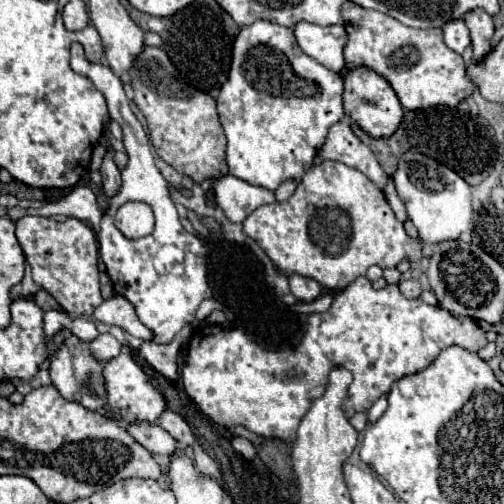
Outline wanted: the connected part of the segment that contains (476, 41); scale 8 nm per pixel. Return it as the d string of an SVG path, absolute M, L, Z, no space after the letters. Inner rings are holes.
M474 9L464 17L470 35L472 35L472 63L480 63L488 51L492 51L492 35L494 35L494 23L488 13L482 9Z

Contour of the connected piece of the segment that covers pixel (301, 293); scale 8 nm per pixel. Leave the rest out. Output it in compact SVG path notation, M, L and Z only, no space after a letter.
M290 275L290 293L298 299L298 301L314 301L320 297L322 287L310 279L310 277L302 277L302 275Z

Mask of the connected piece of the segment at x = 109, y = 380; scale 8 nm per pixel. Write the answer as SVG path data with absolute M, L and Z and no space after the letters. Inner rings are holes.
M120 353L116 359L106 363L104 379L106 379L108 403L110 403L112 409L120 411L120 419L122 421L150 421L150 423L154 423L162 415L162 411L166 409L164 397L152 387L152 383L148 381L146 373L126 353Z

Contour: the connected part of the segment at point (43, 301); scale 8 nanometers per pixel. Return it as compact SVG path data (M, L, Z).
M40 289L36 294L32 296L32 300L44 311L52 309L52 307L58 307L56 301L46 293L45 290Z

